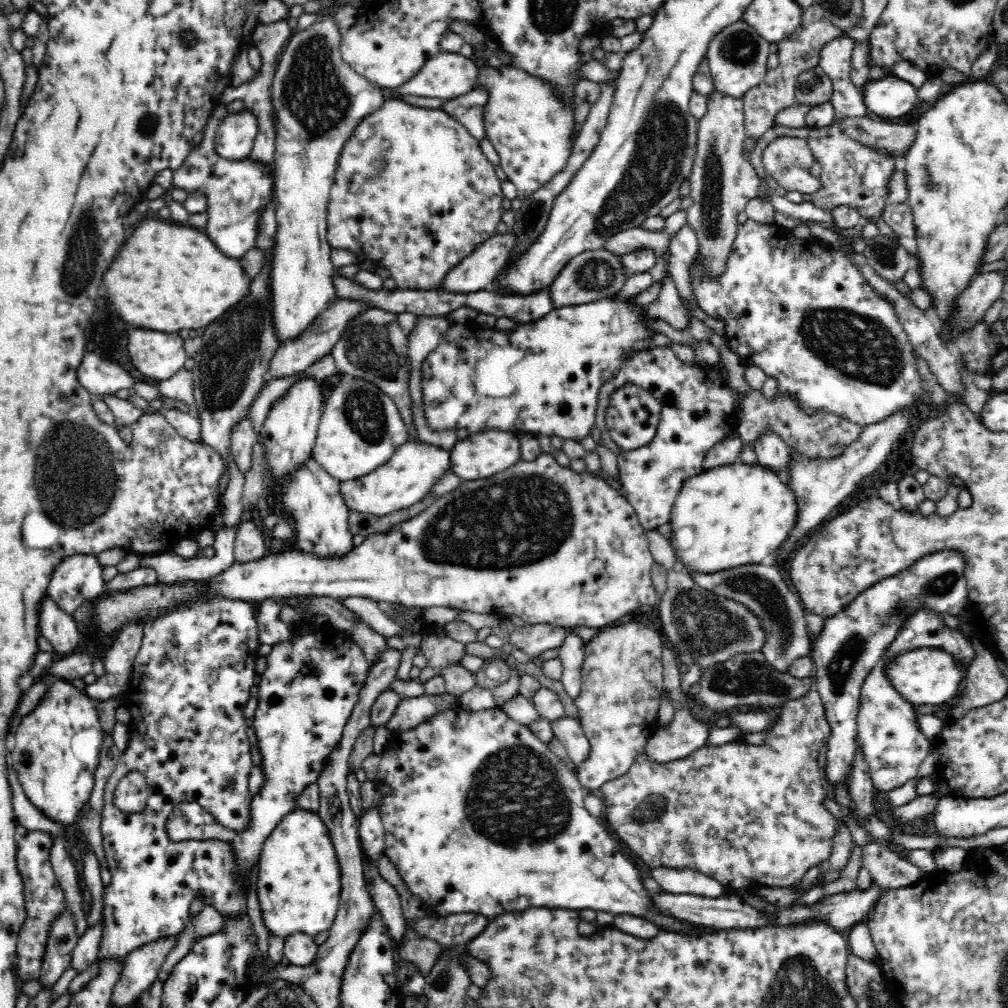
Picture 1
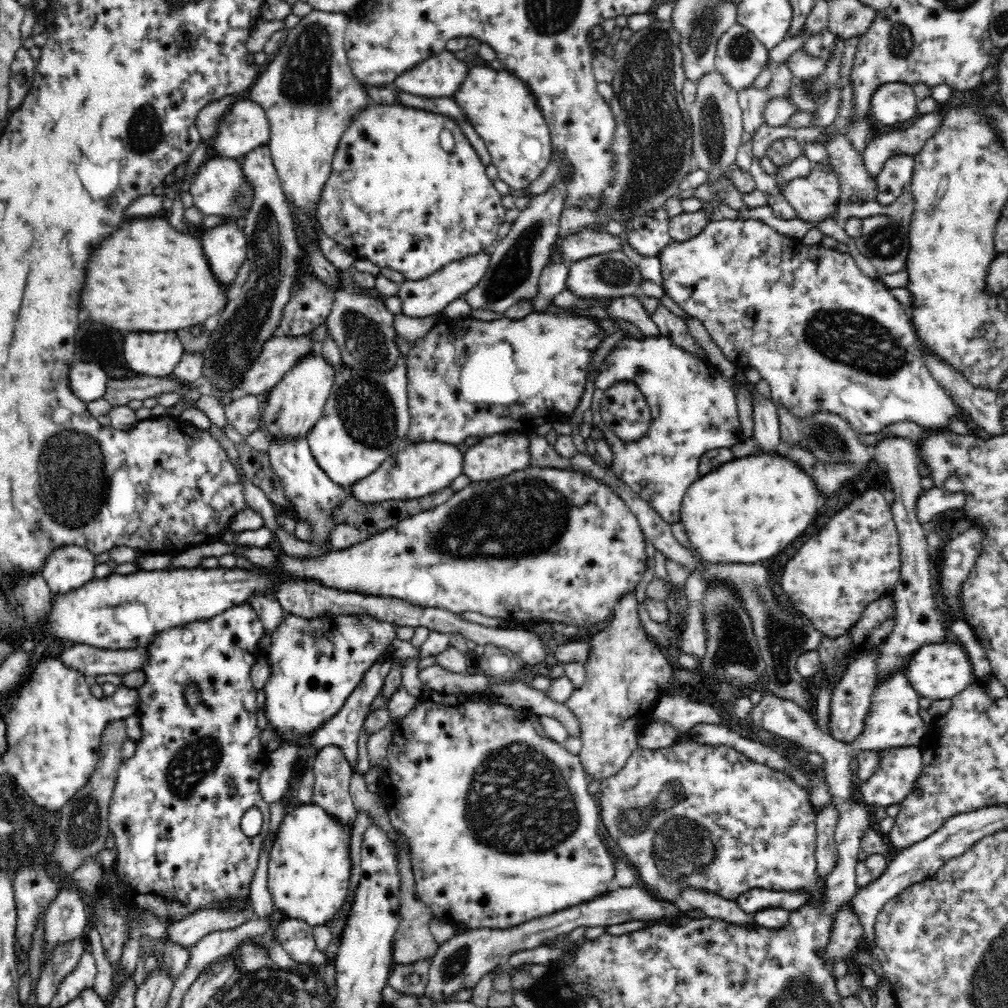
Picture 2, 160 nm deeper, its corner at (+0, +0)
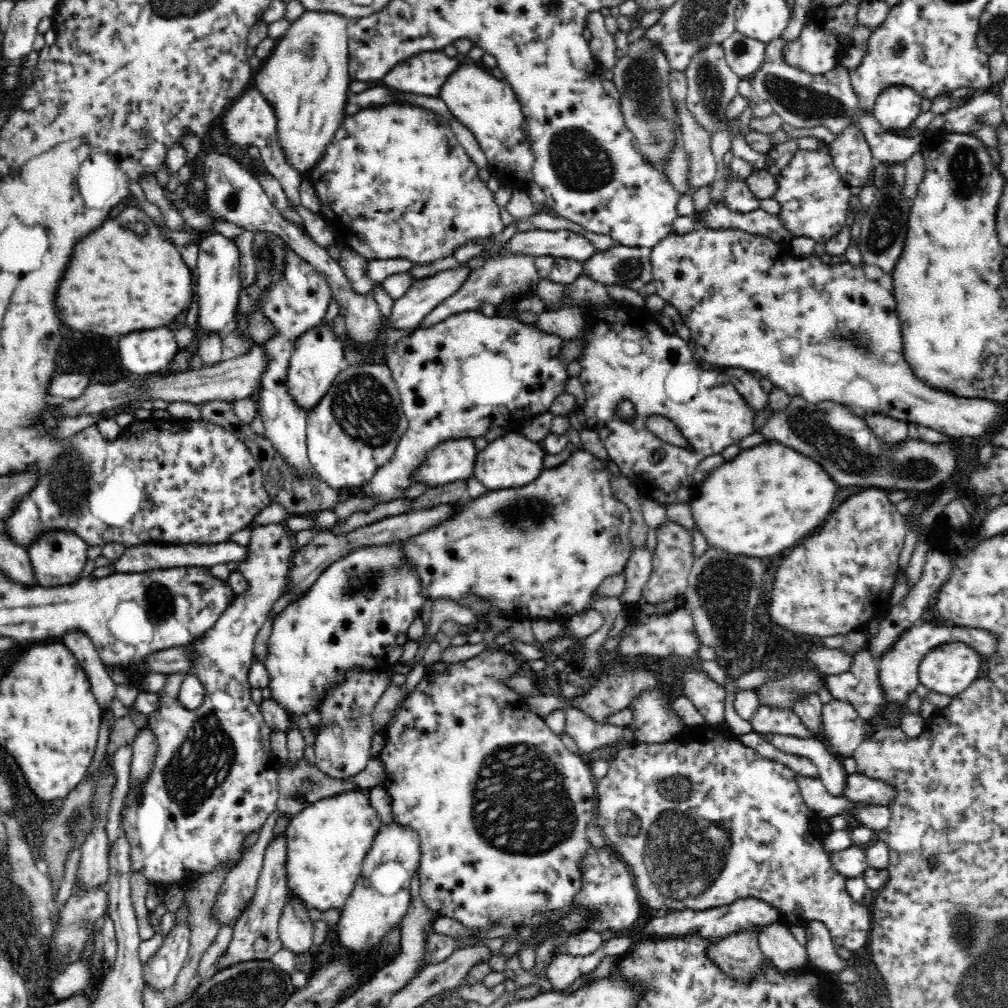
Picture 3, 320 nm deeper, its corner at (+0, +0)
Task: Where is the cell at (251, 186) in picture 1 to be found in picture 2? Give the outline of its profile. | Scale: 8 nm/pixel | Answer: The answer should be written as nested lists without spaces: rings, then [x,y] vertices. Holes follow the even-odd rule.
[[[228,218],[228,224],[220,224],[216,228],[207,229],[200,238],[204,256],[216,276],[218,282],[228,286],[228,290],[233,285],[233,281],[238,274],[238,268],[247,259],[248,242],[245,233],[239,225],[240,220]]]

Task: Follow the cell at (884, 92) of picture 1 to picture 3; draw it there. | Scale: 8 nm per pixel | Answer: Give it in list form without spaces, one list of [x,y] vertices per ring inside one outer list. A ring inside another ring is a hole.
[[[906,85],[885,88],[876,99],[873,115],[886,131],[908,128],[922,113],[922,96]]]

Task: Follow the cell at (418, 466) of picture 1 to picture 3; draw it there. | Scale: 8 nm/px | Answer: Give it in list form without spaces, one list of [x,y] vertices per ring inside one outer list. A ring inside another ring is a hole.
[[[475,439],[448,440],[434,448],[417,470],[415,482],[435,487],[472,477],[479,453],[475,448]]]

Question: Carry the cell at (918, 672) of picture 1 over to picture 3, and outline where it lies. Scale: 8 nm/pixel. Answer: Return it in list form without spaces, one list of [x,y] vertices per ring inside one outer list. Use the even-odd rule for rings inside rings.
[[[952,641],[928,652],[919,668],[920,683],[938,694],[964,692],[980,676],[986,658],[972,645]]]

